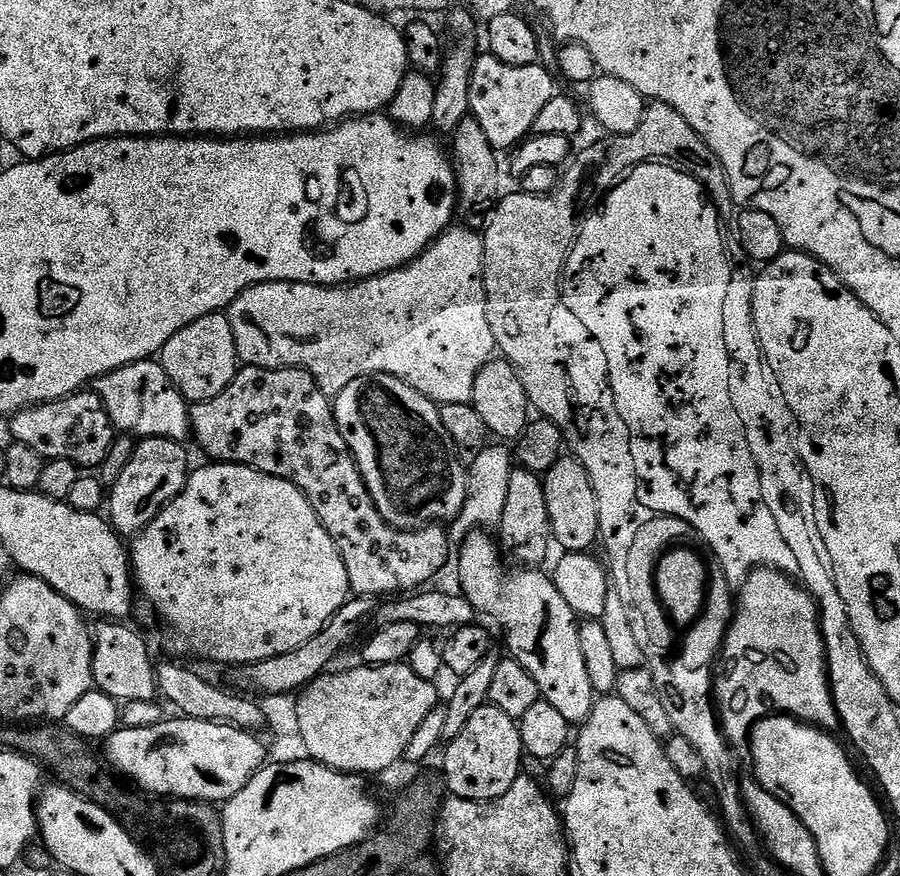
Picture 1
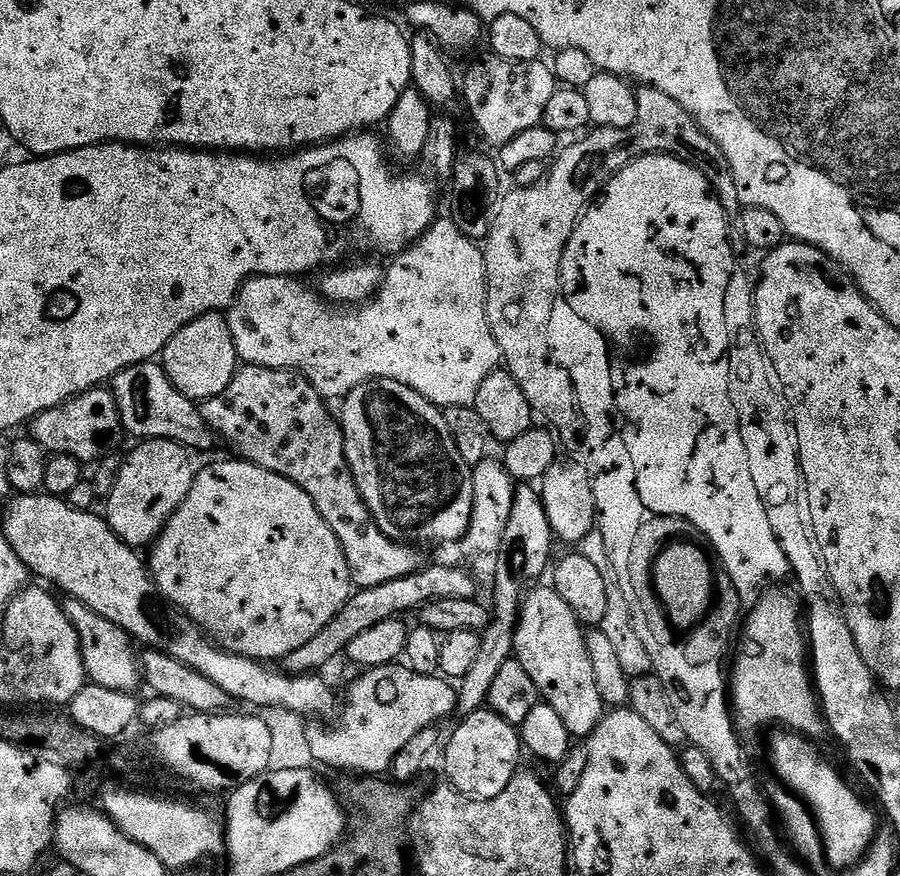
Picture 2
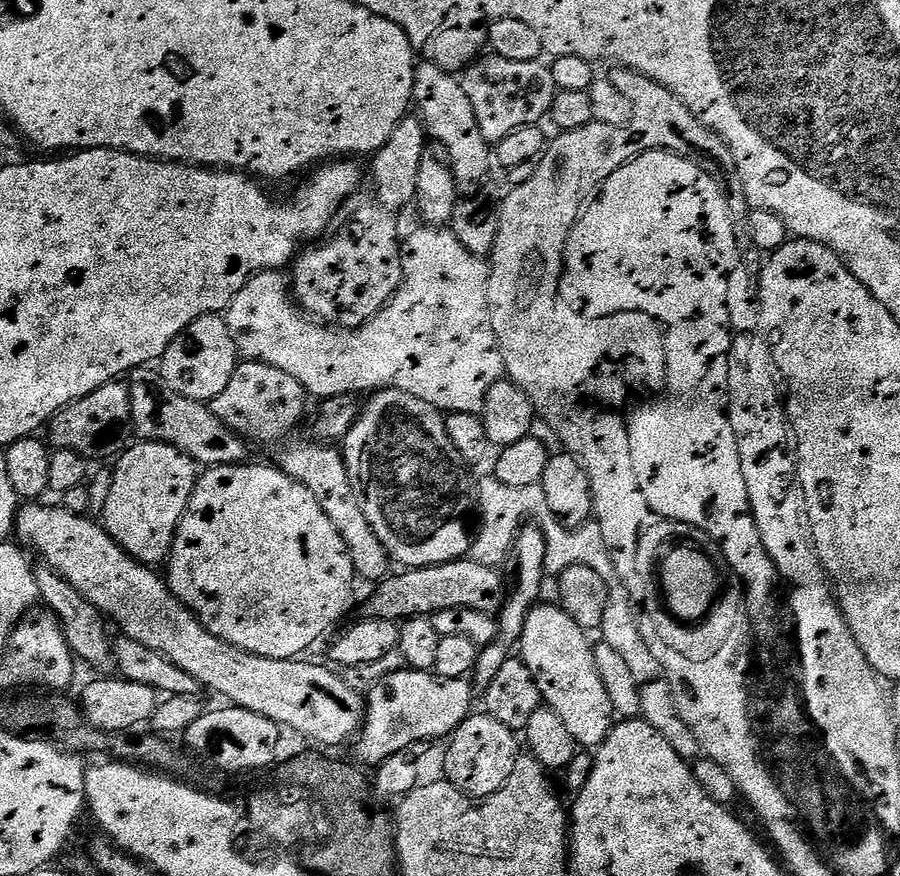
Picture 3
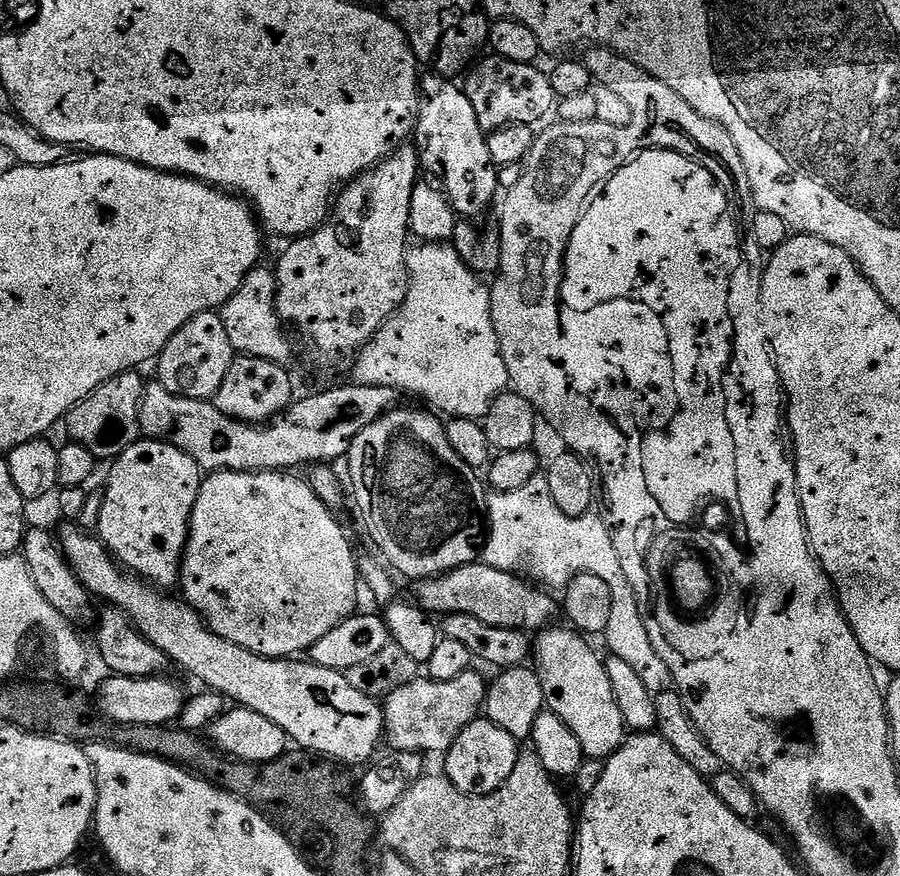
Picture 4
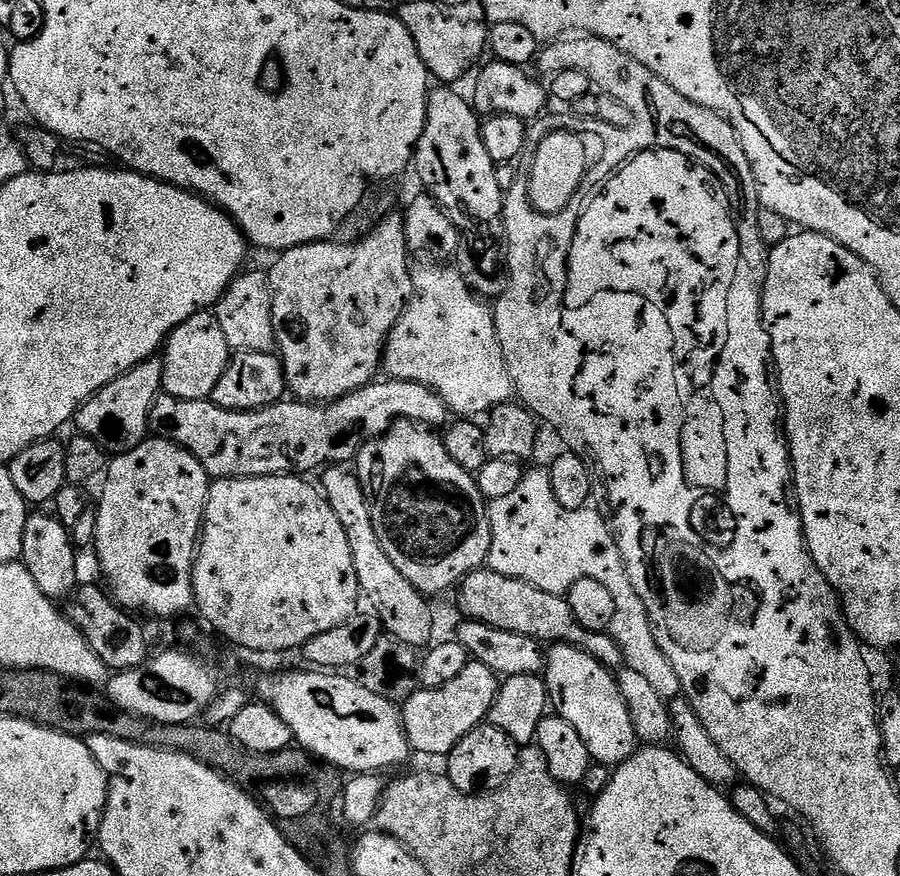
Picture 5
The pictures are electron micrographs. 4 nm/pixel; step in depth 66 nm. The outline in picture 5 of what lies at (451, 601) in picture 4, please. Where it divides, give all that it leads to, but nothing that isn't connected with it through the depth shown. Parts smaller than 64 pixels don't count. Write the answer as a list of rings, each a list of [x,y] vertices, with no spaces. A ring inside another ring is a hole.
[[[487,566],[476,569],[466,579],[461,580],[455,589],[455,596],[461,617],[477,620],[498,630],[510,630],[510,634],[522,634],[526,638],[534,638],[541,642],[572,644],[593,656],[603,668],[609,670],[625,667],[624,655],[618,642],[614,642],[611,632],[587,632],[578,622],[578,618],[574,618],[574,610],[570,610],[564,596],[546,594],[546,590],[530,586],[530,582],[506,578]]]

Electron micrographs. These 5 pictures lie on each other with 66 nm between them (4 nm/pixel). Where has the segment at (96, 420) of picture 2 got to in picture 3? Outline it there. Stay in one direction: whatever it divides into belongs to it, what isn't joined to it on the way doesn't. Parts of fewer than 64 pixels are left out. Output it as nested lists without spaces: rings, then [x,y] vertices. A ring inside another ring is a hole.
[[[113,382],[98,386],[94,394],[67,404],[52,417],[47,425],[47,439],[53,449],[65,448],[88,457],[89,461],[108,462],[119,457],[125,443],[124,435],[129,435],[132,415],[130,414],[130,394],[127,383]],[[52,439],[52,440],[51,440]],[[121,443],[121,444],[120,444]],[[116,444],[120,444],[119,446]],[[112,456],[112,457],[111,457]]]

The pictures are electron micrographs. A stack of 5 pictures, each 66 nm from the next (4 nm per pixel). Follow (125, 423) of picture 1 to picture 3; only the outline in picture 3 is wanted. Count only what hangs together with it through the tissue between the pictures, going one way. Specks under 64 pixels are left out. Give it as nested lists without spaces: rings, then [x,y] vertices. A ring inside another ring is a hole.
[[[148,366],[136,368],[127,377],[126,383],[132,415],[130,428],[133,433],[137,432],[140,435],[137,437],[141,441],[157,440],[160,444],[180,448],[200,466],[243,464],[249,459],[249,445],[244,437],[227,428],[212,413],[207,403],[182,398],[182,394],[170,390],[170,386],[164,384],[159,371]]]

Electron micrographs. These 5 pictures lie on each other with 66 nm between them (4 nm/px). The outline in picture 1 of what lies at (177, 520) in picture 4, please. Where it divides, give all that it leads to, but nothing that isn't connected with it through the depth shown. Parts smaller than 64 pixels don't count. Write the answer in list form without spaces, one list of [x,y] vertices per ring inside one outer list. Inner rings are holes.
[[[141,439],[132,452],[126,470],[118,474],[118,482],[110,486],[106,496],[106,516],[117,533],[124,538],[135,537],[167,506],[186,486],[190,475],[188,452],[178,440]]]

